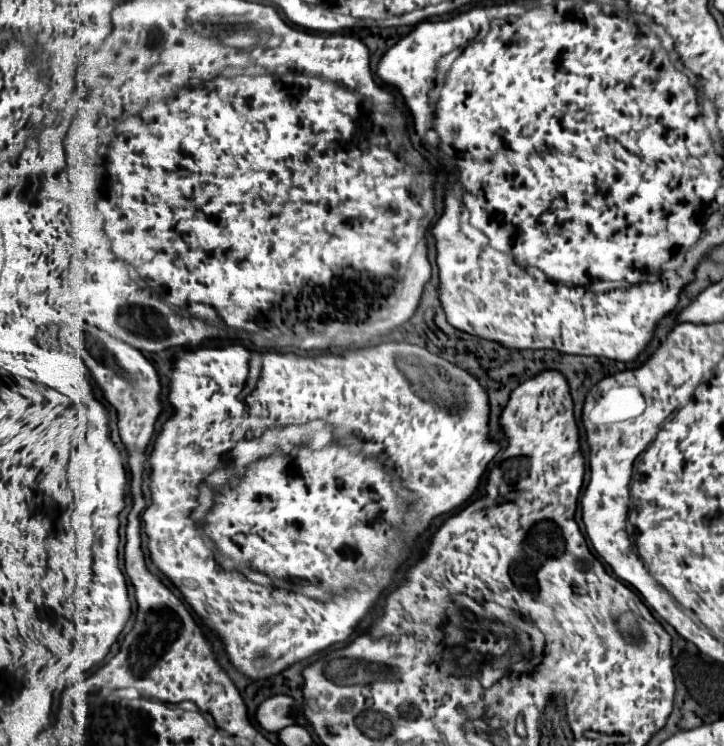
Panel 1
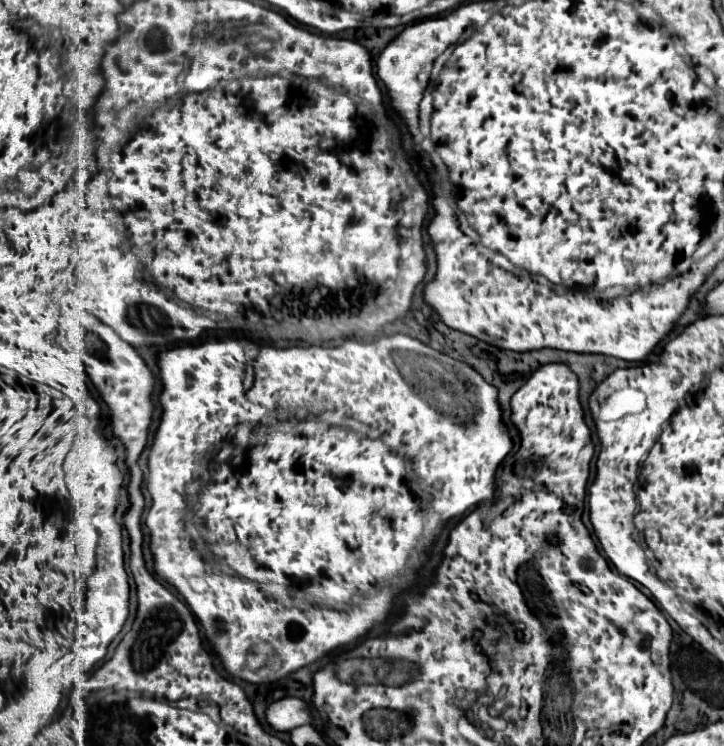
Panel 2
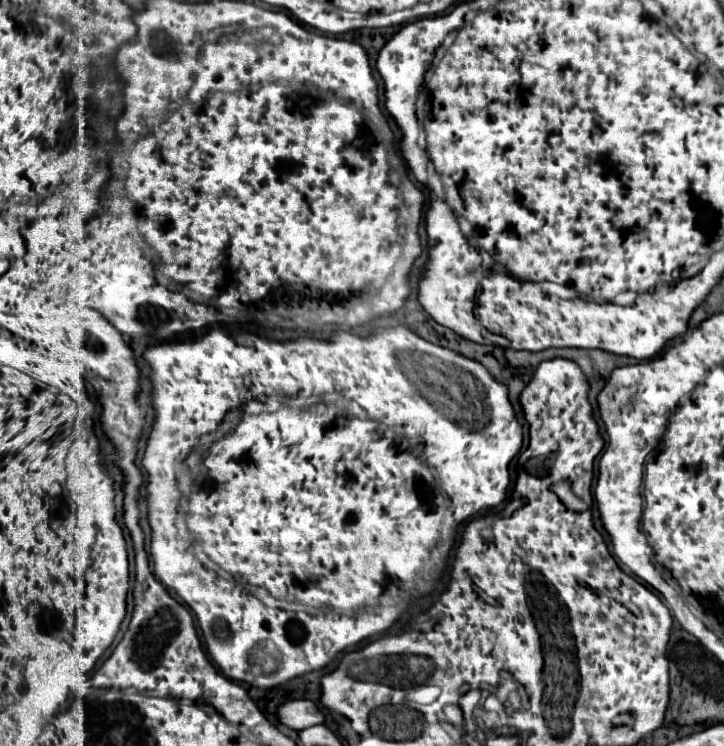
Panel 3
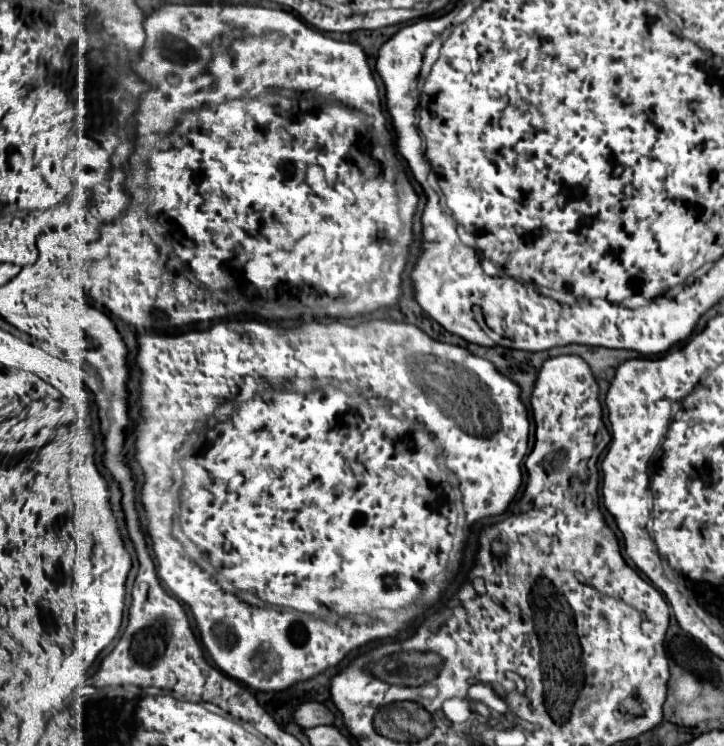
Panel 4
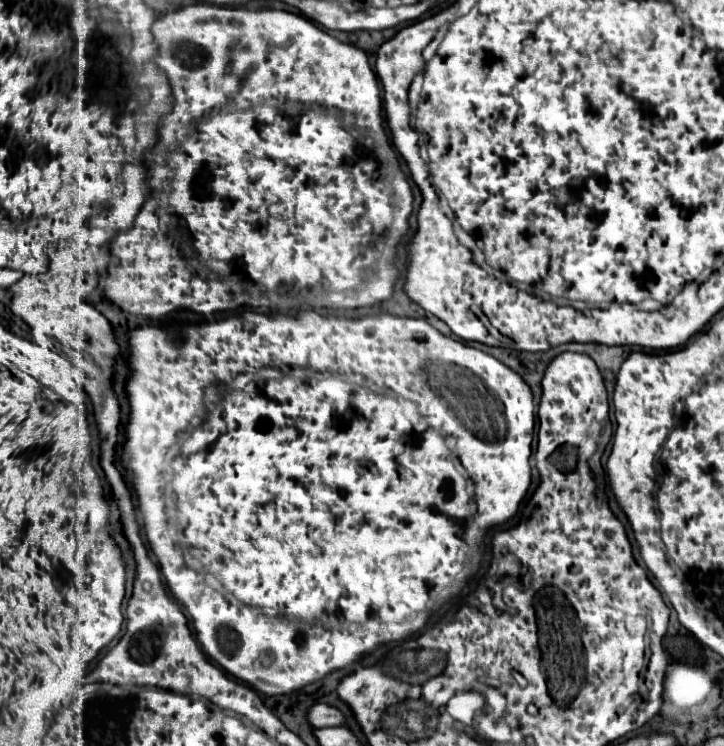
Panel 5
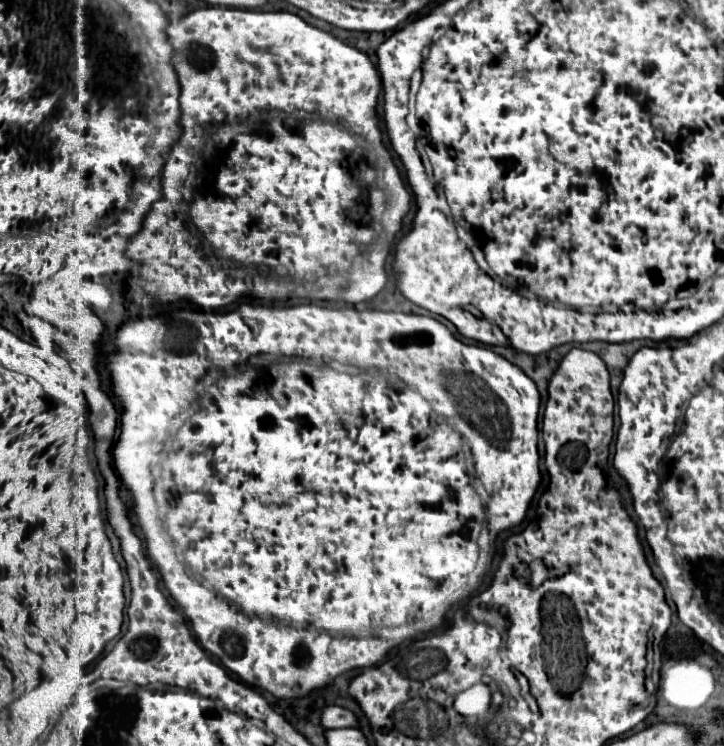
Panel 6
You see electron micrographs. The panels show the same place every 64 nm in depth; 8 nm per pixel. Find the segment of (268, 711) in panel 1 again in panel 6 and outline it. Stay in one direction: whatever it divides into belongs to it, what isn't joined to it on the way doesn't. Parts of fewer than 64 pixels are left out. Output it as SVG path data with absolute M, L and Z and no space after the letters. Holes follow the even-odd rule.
M324 706L322 714L320 714L320 724L324 728L350 728L356 726L358 720L356 716L340 706Z

